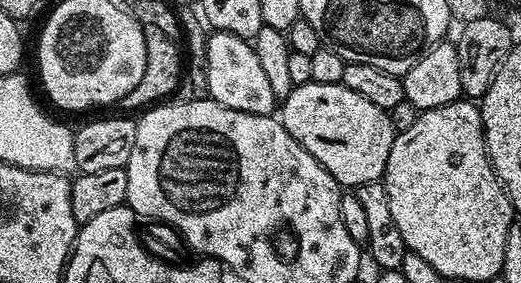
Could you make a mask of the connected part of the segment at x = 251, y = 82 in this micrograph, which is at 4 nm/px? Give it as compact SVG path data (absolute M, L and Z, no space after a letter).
M211 31L209 35L206 40L206 88L210 91L207 92L209 99L232 110L271 115L276 108L276 97L260 66L260 58L256 58L253 43L227 32Z

